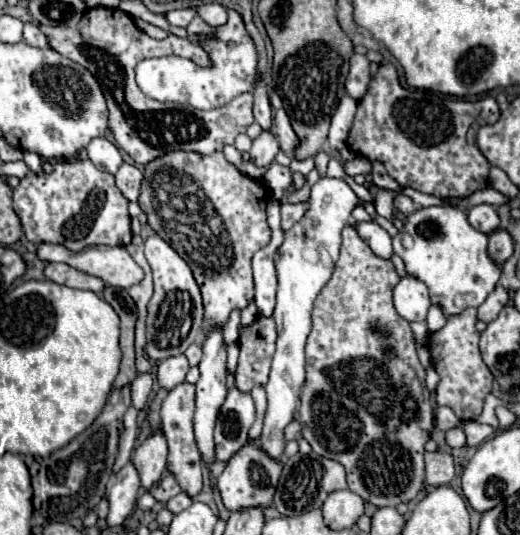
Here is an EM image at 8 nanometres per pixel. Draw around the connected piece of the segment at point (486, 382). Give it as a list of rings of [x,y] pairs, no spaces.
[[[466,308],[466,312],[448,316],[446,326],[428,332],[428,352],[432,358],[432,366],[440,376],[438,388],[436,388],[436,402],[438,406],[448,406],[456,412],[462,420],[476,420],[482,412],[484,398],[492,392],[494,378],[490,370],[486,368],[480,350],[478,350],[478,330],[476,330],[476,308]]]

